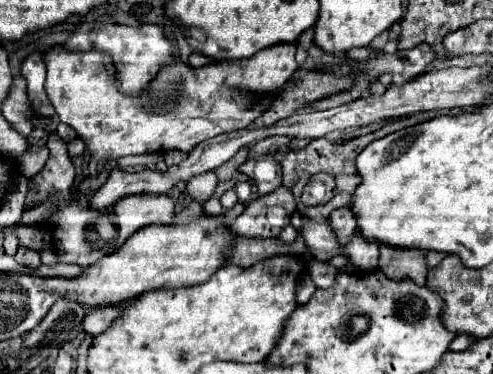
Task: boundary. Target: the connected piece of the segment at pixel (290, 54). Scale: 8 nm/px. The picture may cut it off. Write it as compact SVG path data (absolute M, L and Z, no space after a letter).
M283 42L283 44L273 44L269 48L263 48L251 58L213 62L201 68L189 68L181 60L175 60L173 64L165 66L159 72L157 80L153 80L149 90L141 92L137 98L131 98L131 96L121 94L113 86L113 80L111 80L113 68L111 68L111 58L107 54L97 52L97 50L67 52L65 48L53 46L45 54L45 62L47 62L45 90L59 120L71 126L77 132L77 136L87 144L91 152L89 168L91 168L91 174L95 174L97 162L107 160L107 158L117 160L129 154L151 154L151 152L167 152L167 150L191 152L203 140L209 140L217 134L247 128L265 110L265 106L251 104L251 100L245 94L241 94L241 90L247 88L249 92L255 92L255 94L271 94L271 92L275 94L277 90L281 90L297 70L295 50L297 50L295 42L293 44Z

